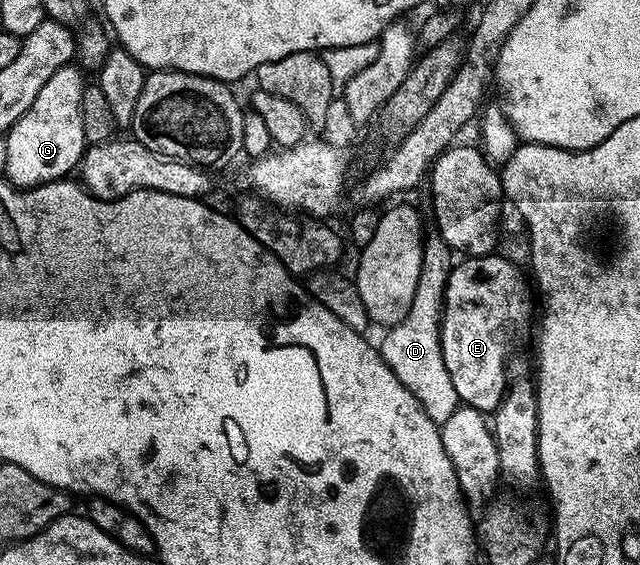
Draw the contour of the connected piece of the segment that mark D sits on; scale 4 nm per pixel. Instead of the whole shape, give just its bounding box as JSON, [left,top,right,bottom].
[379,233,459,425]

